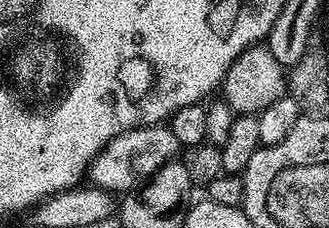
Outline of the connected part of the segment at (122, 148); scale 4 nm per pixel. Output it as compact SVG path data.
M167 125L133 127L130 131L116 135L96 155L92 163L89 164L87 175L92 186L101 187L104 191L114 193L136 191L139 181L148 180L149 176L158 171L163 164L170 162L176 156L173 155L176 151L179 151L177 138Z

